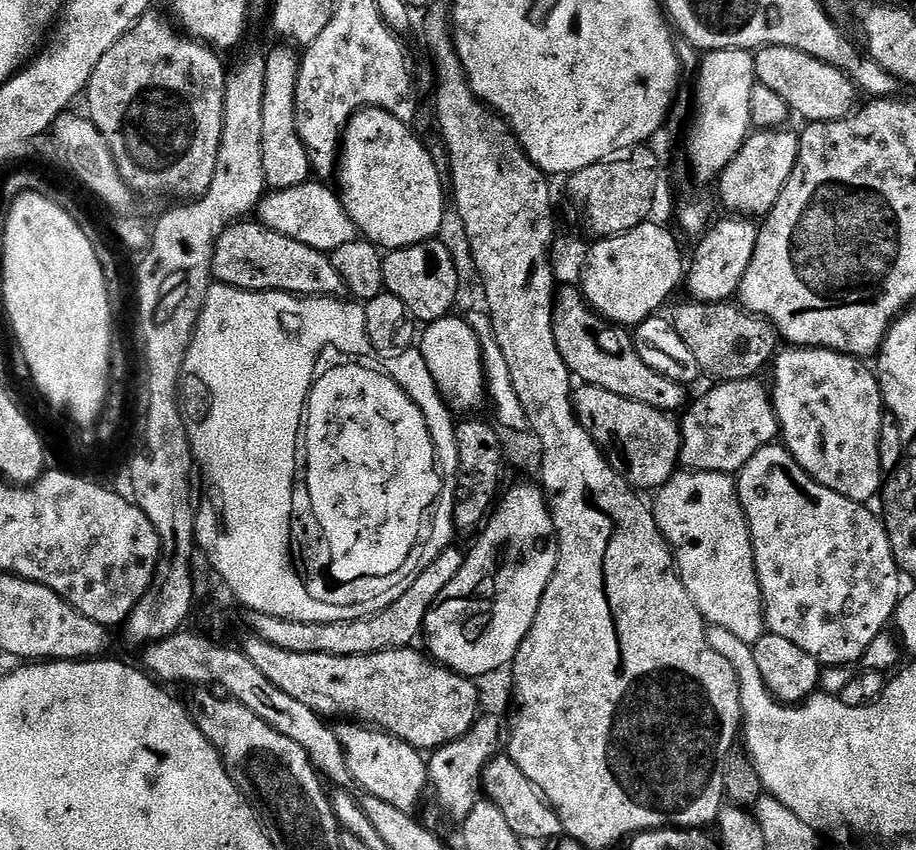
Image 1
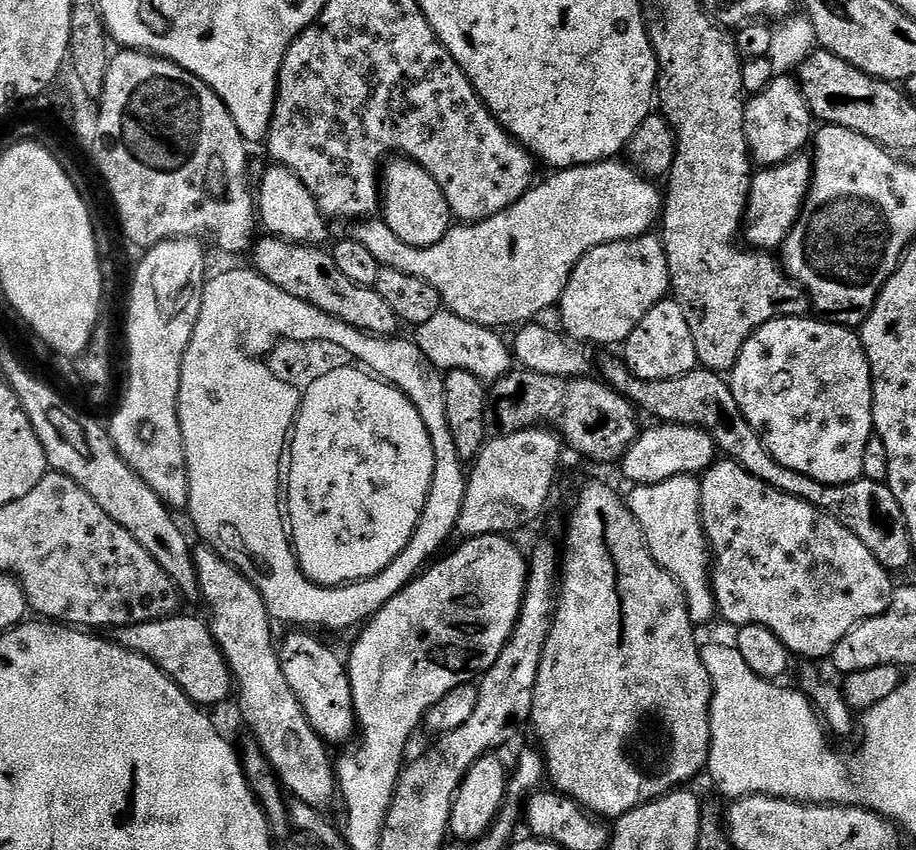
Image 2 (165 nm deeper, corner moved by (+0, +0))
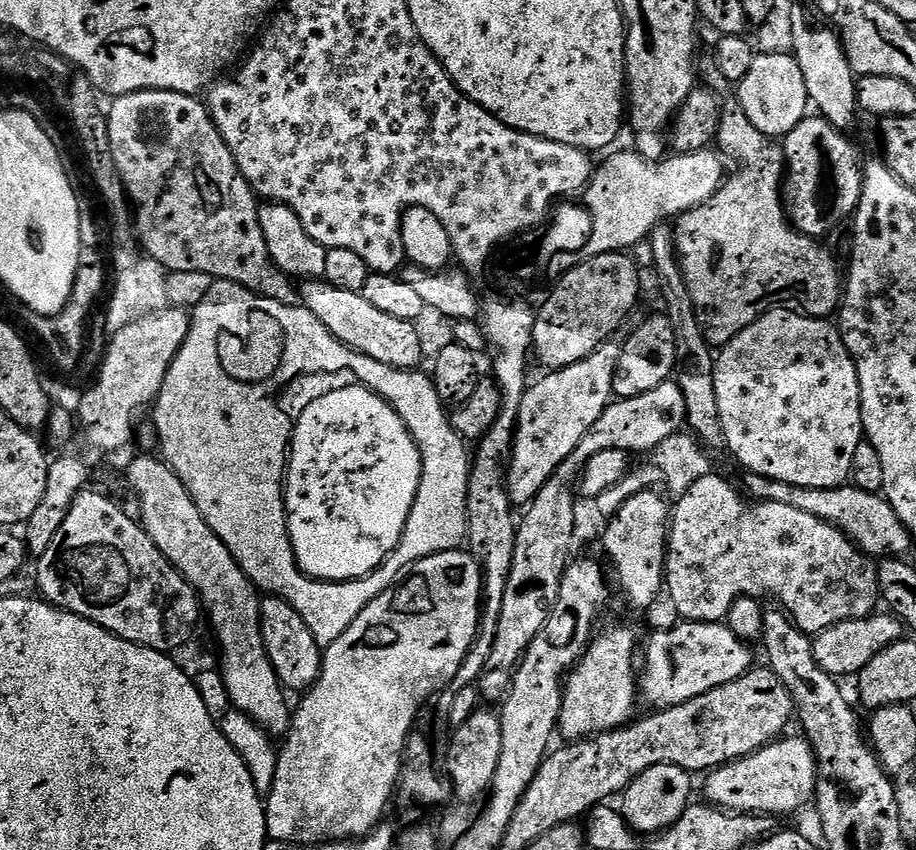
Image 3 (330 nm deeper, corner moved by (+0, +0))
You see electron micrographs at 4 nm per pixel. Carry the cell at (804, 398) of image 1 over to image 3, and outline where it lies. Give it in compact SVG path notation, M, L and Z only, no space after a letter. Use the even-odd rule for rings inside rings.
M784 306L773 308L771 312L755 320L746 330L742 330L742 334L738 334L730 343L719 349L714 370L714 394L718 394L718 418L722 418L724 443L727 451L730 450L736 455L736 460L741 464L742 469L765 476L767 479L792 483L796 487L838 488L849 483L854 466L854 453L858 451L858 446L865 439L865 434L858 370L850 350L844 345L844 337L840 335L840 329L835 323L824 318L801 314Z

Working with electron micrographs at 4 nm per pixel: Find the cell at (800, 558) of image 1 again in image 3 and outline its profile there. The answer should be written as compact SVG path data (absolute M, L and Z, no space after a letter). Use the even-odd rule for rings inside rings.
M711 474L700 478L686 492L676 500L677 504L670 512L670 531L668 533L668 551L666 553L666 592L672 595L672 604L676 607L679 619L684 622L695 622L698 624L719 624L724 622L728 616L728 611L734 606L742 596L764 598L764 595L773 596L775 603L788 613L788 617L797 628L809 634L819 634L825 632L830 626L838 626L842 622L851 620L865 620L877 611L881 603L880 598L880 574L873 557L865 555L840 531L835 524L830 524L825 520L820 520L814 514L804 510L795 509L794 506L786 506L780 502L762 500L752 502L748 505L743 500L741 489L736 489L724 476Z

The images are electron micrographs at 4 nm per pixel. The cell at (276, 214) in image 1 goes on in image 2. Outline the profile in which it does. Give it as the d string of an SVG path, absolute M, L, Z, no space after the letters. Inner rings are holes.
M619 159L600 160L597 164L583 164L577 168L561 168L553 171L544 181L533 183L530 191L518 202L503 208L485 220L460 222L448 229L442 242L419 248L402 242L383 218L365 218L350 232L351 239L362 242L381 268L398 270L398 274L410 274L410 278L422 278L434 290L438 290L440 303L468 322L478 326L503 330L511 324L523 326L535 321L539 312L555 309L560 295L566 290L566 282L574 266L590 250L619 240L633 240L653 231L652 223L662 216L662 192L655 188L649 177L639 173L631 164Z

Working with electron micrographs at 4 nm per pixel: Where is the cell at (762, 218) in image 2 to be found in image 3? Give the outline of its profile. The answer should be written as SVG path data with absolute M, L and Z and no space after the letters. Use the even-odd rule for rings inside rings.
M819 114L805 116L788 136L783 137L786 183L782 195L786 201L788 219L799 232L813 238L824 238L847 216L848 219L855 217L862 198L864 164L850 137Z

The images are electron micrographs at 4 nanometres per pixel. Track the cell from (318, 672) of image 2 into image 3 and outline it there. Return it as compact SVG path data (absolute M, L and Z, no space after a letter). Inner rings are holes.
M265 595L260 602L260 621L262 622L262 638L266 646L266 654L278 674L280 683L289 693L303 693L316 683L320 677L320 667L324 661L322 646L314 638L310 626L290 606L282 596Z

